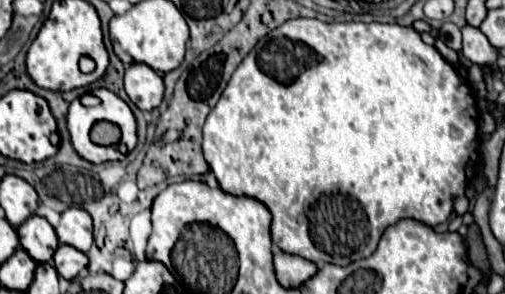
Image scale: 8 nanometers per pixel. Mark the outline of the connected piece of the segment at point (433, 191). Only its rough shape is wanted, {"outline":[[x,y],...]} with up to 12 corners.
{"outline":[[290,19],[204,123],[272,241],[434,227],[476,97],[412,27]]}

